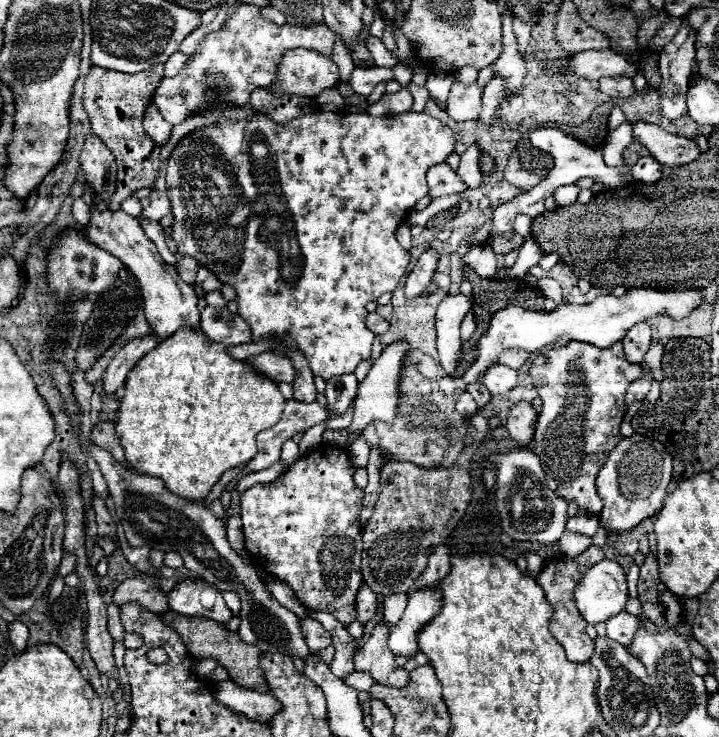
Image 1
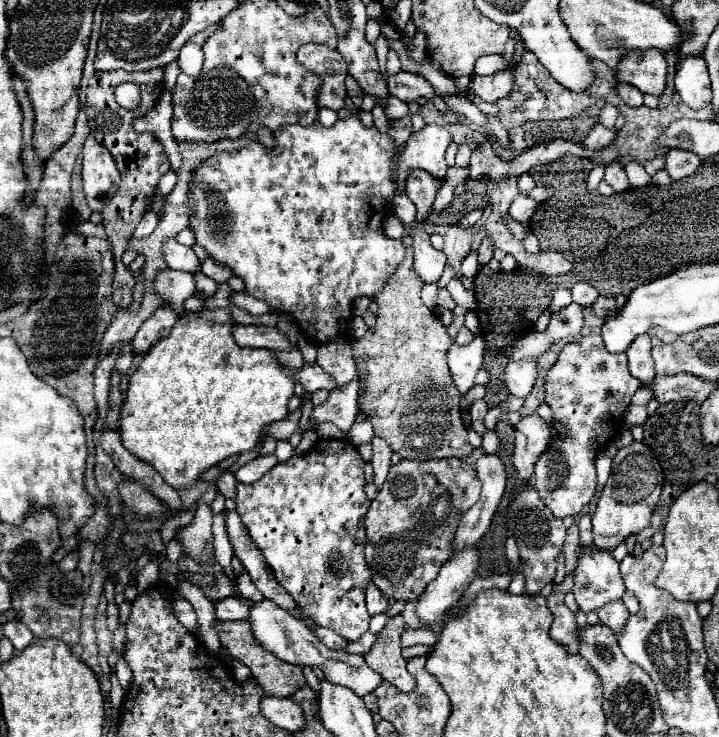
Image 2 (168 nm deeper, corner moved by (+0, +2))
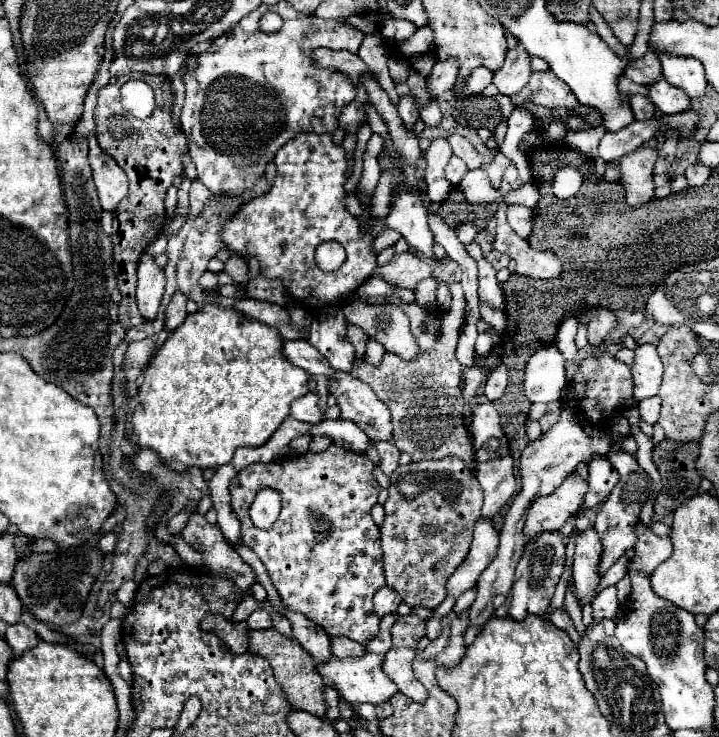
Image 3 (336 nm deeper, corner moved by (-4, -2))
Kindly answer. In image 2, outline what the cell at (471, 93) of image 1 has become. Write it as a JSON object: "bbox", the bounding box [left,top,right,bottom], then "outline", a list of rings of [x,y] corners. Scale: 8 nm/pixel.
{"bbox":[467,71,513,103],"outline":[[[497,71],[493,75],[473,75],[471,83],[467,87],[467,93],[485,101],[485,103],[495,103],[501,97],[509,95],[513,85],[513,75],[511,71]]]}

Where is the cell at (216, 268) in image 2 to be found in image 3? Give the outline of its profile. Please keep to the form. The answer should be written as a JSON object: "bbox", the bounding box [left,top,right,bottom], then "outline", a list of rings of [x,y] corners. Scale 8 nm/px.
{"bbox":[225,255,251,285],"outline":[[[233,255],[227,263],[225,263],[225,273],[229,273],[237,283],[241,285],[247,285],[251,279],[249,279],[249,267],[247,267],[247,261],[239,255]]]}

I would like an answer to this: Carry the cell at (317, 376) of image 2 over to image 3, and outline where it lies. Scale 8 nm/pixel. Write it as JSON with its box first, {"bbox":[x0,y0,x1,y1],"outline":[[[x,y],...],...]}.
{"bbox":[329,371,393,441],"outline":[[[337,371],[339,381],[329,381],[331,395],[337,397],[341,417],[359,425],[369,439],[387,441],[393,437],[389,407],[377,399],[369,385],[357,381],[351,373]]]}

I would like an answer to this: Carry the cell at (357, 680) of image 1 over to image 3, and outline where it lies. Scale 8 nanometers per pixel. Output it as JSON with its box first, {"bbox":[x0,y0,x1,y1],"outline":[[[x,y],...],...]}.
{"bbox":[317,653,399,705],"outline":[[[367,653],[363,657],[349,657],[349,659],[337,659],[333,657],[329,663],[321,663],[317,665],[321,677],[331,683],[339,695],[349,701],[351,705],[361,705],[361,703],[385,703],[389,701],[399,689],[397,685],[383,673],[383,657],[381,655],[373,655],[373,653]]]}

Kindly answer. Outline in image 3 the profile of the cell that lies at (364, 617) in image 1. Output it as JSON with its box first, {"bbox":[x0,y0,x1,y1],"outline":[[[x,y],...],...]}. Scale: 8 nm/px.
{"bbox":[373,585,401,617],"outline":[[[385,585],[385,587],[381,587],[381,589],[375,593],[373,603],[375,603],[375,613],[377,613],[379,617],[383,617],[383,615],[387,615],[387,613],[395,613],[395,611],[397,611],[397,607],[399,607],[399,603],[401,603],[401,597],[399,597],[399,593],[397,593],[395,589],[389,589],[389,587]]]}

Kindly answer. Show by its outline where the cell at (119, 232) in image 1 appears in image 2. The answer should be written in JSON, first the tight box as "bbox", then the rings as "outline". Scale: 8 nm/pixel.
{"bbox":[153,269,195,315],"outline":[[[163,269],[157,271],[153,289],[153,293],[159,295],[165,305],[169,305],[177,315],[181,315],[185,311],[185,301],[195,293],[195,281],[191,273]]]}

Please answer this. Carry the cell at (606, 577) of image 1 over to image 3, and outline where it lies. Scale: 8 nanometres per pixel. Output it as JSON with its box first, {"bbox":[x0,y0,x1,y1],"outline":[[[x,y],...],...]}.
{"bbox":[573,529,601,605],"outline":[[[585,529],[575,537],[575,559],[573,559],[573,581],[581,605],[587,605],[595,599],[595,589],[601,579],[599,575],[601,559],[601,541],[597,539],[595,529]]]}

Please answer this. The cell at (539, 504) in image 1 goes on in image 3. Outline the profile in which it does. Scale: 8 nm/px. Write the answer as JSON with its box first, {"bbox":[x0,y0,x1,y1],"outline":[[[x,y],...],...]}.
{"bbox":[509,533,565,621],"outline":[[[543,533],[535,541],[525,545],[525,553],[517,565],[515,581],[511,589],[511,605],[509,605],[509,617],[515,621],[523,621],[527,615],[543,615],[549,609],[549,603],[553,599],[555,587],[565,571],[565,543],[561,533]]]}

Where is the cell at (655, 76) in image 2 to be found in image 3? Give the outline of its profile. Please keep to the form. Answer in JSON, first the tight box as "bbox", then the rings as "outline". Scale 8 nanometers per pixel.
{"bbox":[649,77,691,113],"outline":[[[663,77],[649,87],[649,97],[661,113],[683,113],[691,107],[691,99],[683,89],[669,85]]]}

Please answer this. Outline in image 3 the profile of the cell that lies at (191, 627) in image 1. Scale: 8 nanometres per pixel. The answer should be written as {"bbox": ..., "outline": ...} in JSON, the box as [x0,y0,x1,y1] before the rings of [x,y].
{"bbox":[249,629,327,717],"outline":[[[275,629],[249,631],[249,651],[267,657],[267,661],[271,663],[271,667],[275,671],[277,683],[283,687],[289,703],[295,709],[303,709],[303,711],[313,713],[317,717],[325,717],[325,711],[327,711],[327,703],[325,703],[325,697],[323,697],[325,681],[317,673],[315,659],[311,655],[307,655],[305,649],[301,649],[301,645],[295,639],[287,639],[281,633],[277,633]]]}

